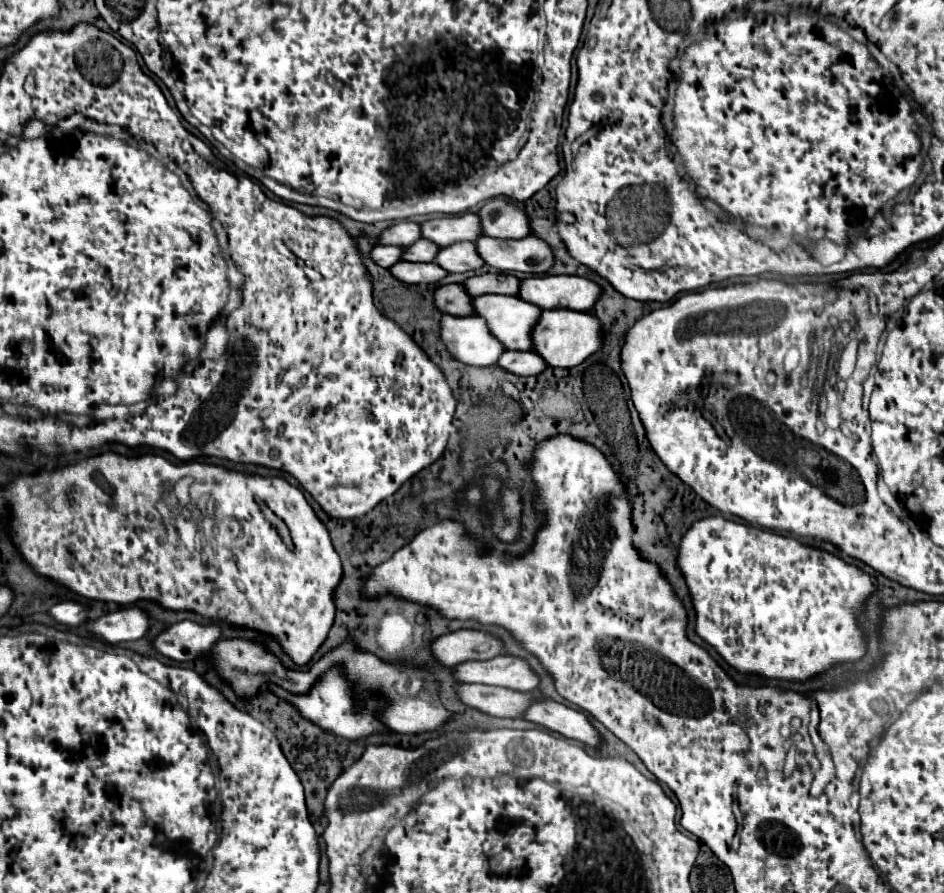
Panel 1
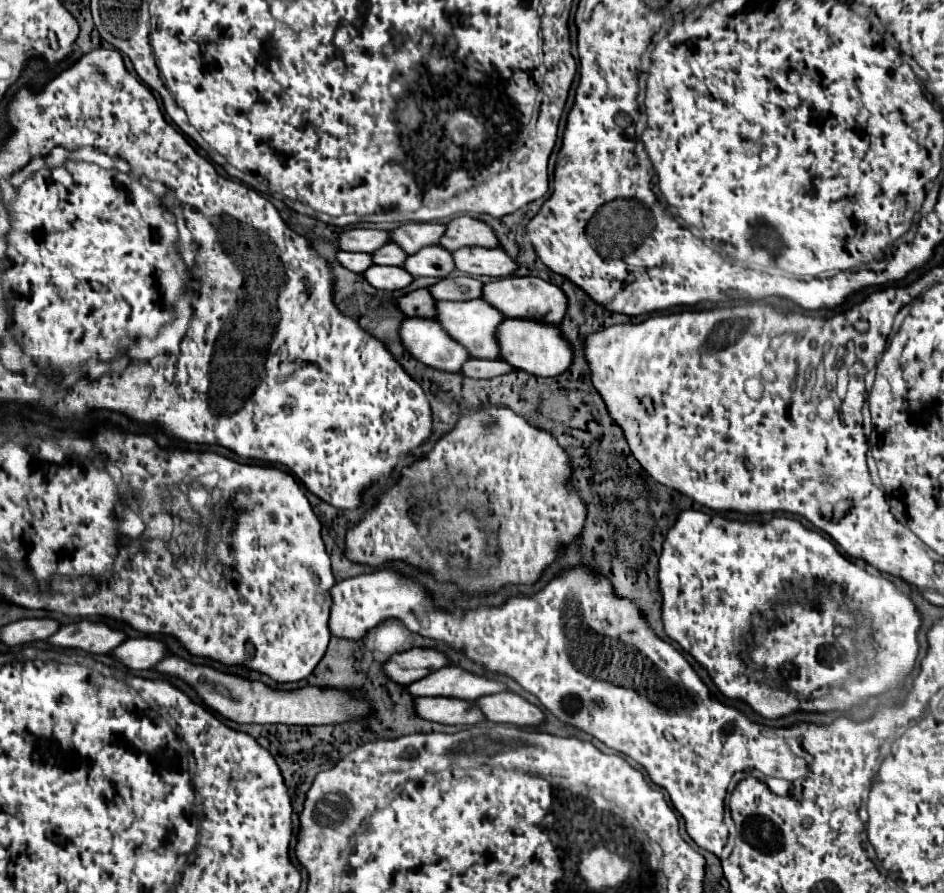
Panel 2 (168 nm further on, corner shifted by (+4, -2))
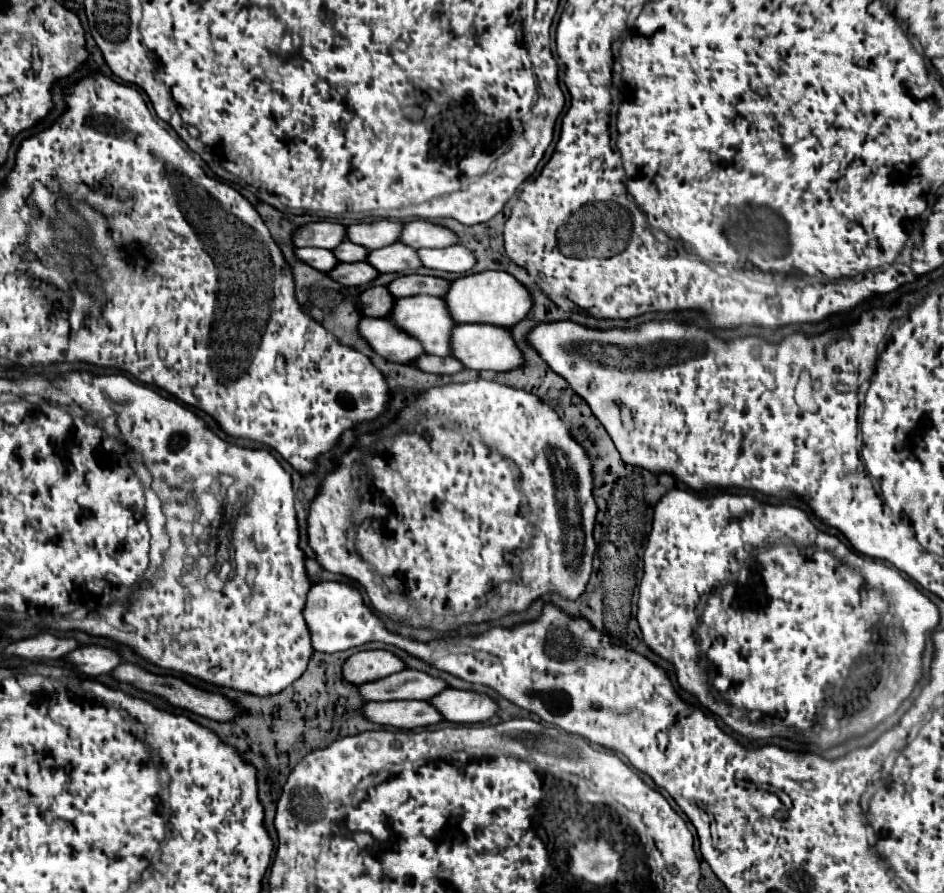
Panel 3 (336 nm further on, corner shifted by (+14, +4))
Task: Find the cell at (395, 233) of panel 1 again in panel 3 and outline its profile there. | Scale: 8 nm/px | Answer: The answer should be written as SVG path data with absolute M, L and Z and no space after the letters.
M332 221L311 222L302 225L294 233L296 247L334 249L342 241L346 241L346 227Z

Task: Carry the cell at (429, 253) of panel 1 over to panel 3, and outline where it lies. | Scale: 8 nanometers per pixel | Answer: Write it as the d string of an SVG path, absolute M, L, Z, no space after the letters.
M348 241L340 243L340 245L334 249L334 255L338 255L338 261L342 261L342 263L360 261L360 259L354 259L354 257L364 257L364 259L366 259L368 253L370 253L370 251L368 251L366 247L356 245L356 243L348 243Z

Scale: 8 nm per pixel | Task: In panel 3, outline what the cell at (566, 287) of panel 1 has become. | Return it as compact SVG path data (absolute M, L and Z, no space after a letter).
M484 271L484 273L472 273L456 279L444 297L448 303L450 315L458 323L488 323L498 327L514 327L522 319L526 319L526 313L532 309L532 295L506 271Z

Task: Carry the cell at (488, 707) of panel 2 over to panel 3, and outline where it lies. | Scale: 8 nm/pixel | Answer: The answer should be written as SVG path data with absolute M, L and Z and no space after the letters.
M446 689L430 699L430 703L452 723L482 723L498 713L498 703L478 691Z

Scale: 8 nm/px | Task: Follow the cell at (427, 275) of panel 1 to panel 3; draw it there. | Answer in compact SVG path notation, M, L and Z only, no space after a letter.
M338 263L330 275L342 285L368 285L380 273L370 267L370 263Z

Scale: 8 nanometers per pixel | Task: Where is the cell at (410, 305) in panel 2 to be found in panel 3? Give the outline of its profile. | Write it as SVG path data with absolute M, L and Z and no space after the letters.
M370 287L360 295L358 309L366 317L388 317L396 299L386 287Z

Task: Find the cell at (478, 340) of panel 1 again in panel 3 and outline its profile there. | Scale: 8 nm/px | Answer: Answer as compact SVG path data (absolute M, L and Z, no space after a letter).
M366 317L360 321L358 329L378 355L394 363L412 365L424 353L422 343L412 335L406 335L396 323L390 323L388 317Z

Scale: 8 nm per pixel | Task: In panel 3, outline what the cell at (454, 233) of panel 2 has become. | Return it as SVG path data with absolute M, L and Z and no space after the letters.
M416 219L404 225L400 241L410 247L422 249L422 247L450 247L458 243L458 237L448 227L442 227L424 219Z

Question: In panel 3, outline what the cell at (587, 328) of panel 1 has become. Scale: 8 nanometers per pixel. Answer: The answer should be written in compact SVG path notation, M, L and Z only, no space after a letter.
M462 323L456 325L452 331L452 355L464 363L466 369L482 371L512 371L524 365L524 355L518 349L512 331L506 327L494 327L486 323Z

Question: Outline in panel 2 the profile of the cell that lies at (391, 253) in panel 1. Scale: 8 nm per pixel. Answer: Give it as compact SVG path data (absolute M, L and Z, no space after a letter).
M338 251L336 259L344 269L354 271L354 273L364 273L364 269L368 269L372 265L368 253L344 253L344 251Z

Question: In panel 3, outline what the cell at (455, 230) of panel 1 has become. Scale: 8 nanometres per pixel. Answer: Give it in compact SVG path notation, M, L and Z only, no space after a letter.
M382 219L374 223L354 223L346 231L346 239L358 245L362 243L368 249L380 249L390 243L396 243L398 231L402 231L402 221Z

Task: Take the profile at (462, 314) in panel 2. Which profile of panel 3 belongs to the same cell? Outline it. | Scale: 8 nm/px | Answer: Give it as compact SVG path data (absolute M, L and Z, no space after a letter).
M414 295L398 299L390 319L406 333L420 339L428 355L446 357L450 355L450 331L456 325L448 313L444 299Z

